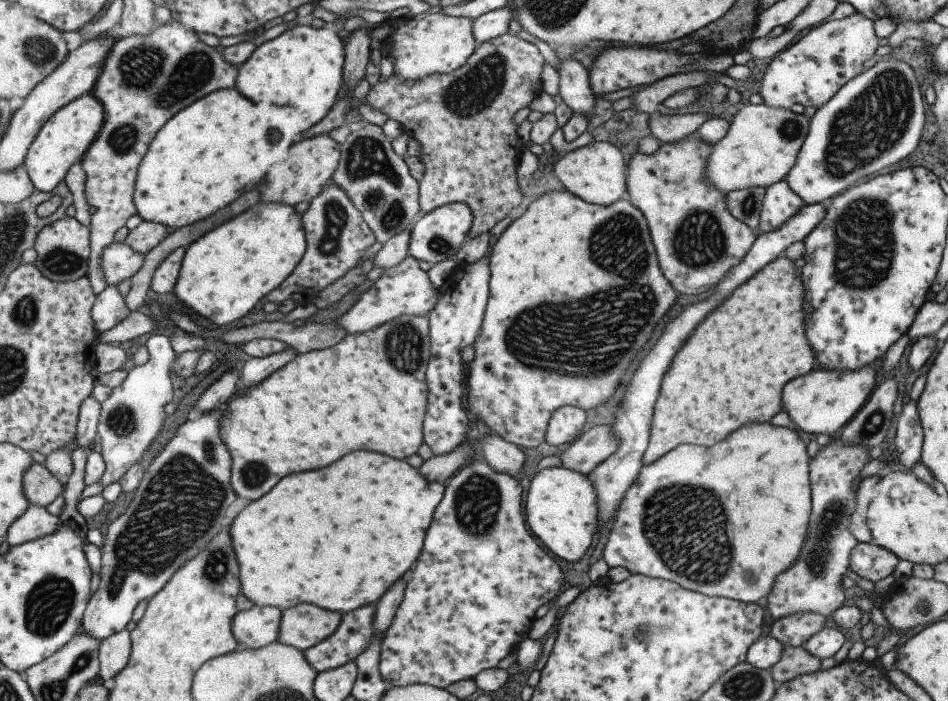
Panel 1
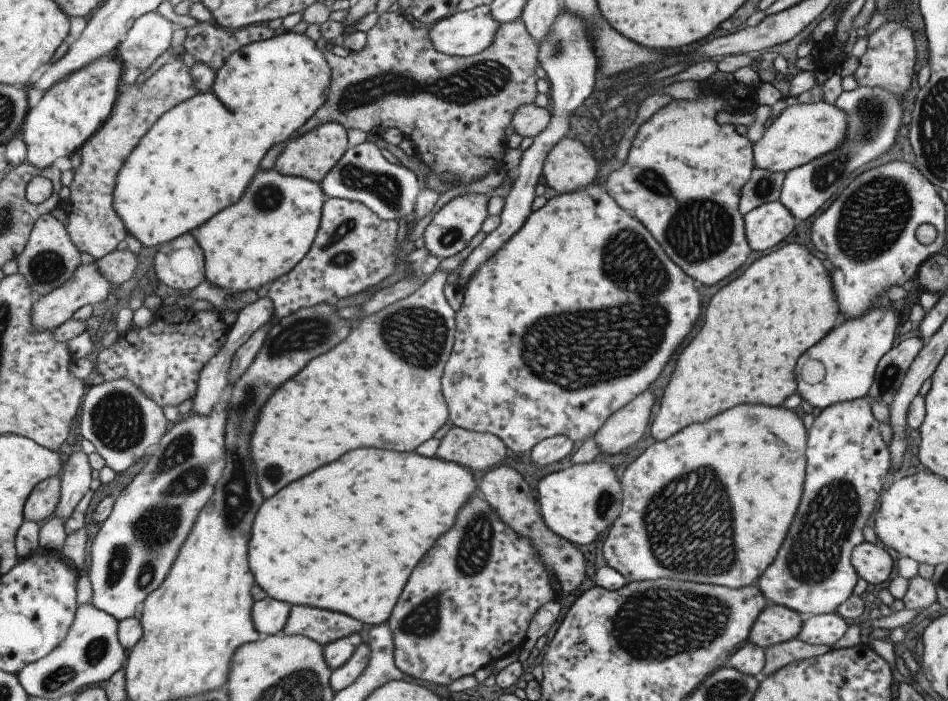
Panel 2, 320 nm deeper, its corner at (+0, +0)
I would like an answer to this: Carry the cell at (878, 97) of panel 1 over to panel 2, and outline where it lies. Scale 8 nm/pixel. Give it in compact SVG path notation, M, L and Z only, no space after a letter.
M856 87L839 94L834 105L847 115L844 141L835 150L784 174L779 201L795 220L805 220L817 214L823 202L831 200L831 196L839 194L847 186L853 170L865 166L893 144L901 121L900 101L900 98L879 87Z

